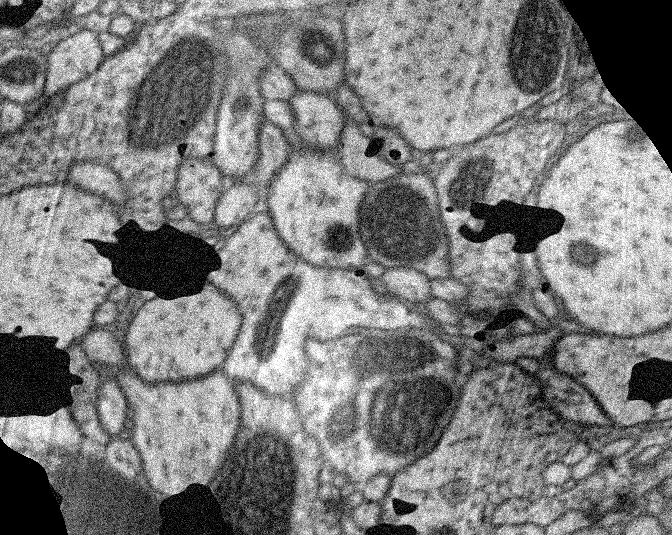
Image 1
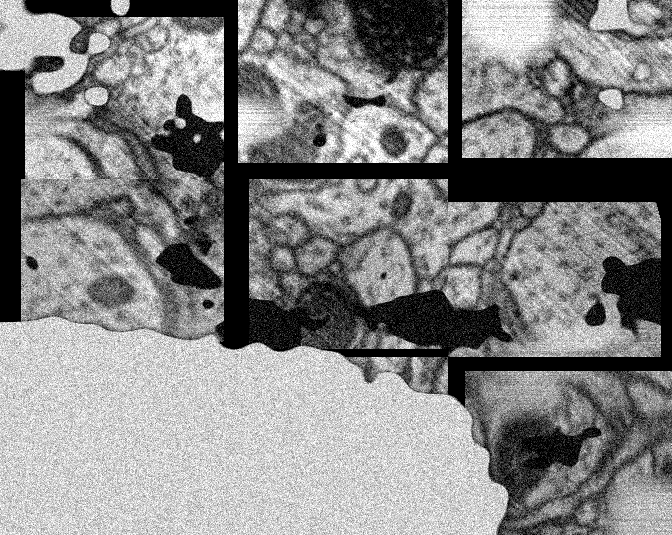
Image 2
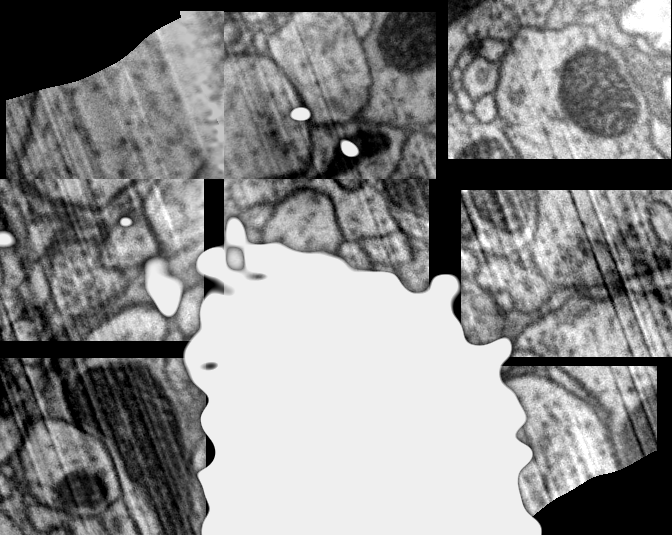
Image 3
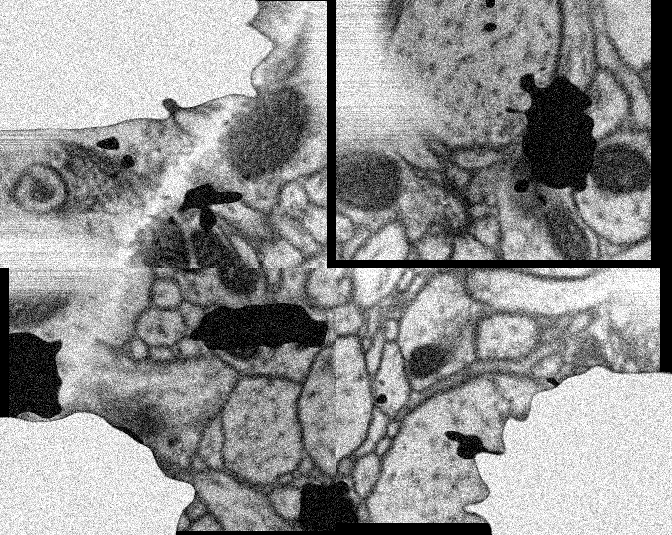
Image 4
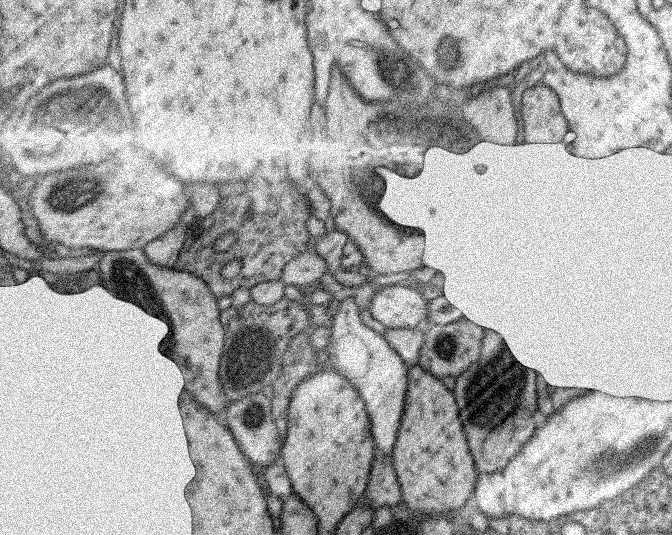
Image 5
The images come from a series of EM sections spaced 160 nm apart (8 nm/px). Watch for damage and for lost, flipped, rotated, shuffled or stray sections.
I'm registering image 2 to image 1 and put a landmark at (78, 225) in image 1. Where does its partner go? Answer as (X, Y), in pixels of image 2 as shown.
(557, 298)

